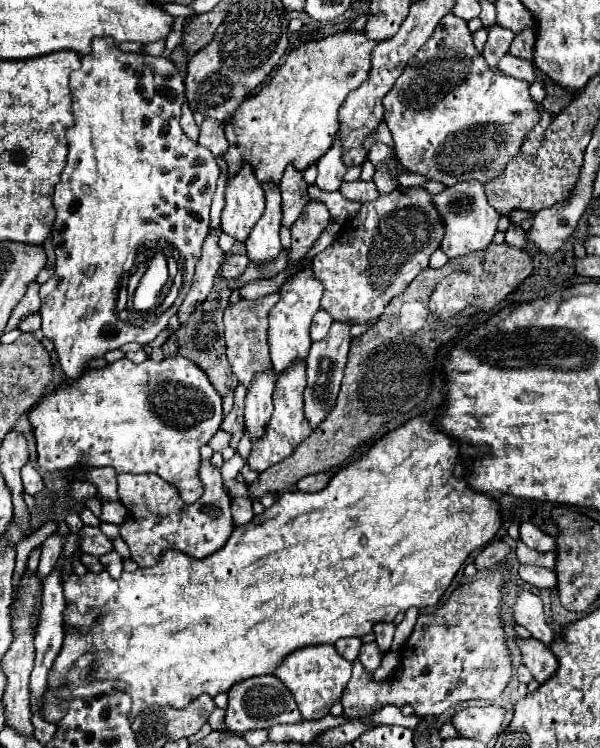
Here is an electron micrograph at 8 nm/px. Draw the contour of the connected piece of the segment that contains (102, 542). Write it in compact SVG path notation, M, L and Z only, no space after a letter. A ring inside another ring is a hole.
M83 527L79 533L81 539L81 551L101 557L109 551L113 551L113 541L101 533L99 527Z

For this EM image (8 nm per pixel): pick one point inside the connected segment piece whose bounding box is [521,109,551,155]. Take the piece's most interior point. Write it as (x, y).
(532, 142)

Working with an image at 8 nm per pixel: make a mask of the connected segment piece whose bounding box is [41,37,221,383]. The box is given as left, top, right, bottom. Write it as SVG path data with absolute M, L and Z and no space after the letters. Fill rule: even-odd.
M101 37L93 41L93 51L89 55L85 55L81 59L81 69L71 73L71 93L73 93L73 115L75 115L75 123L73 127L67 129L67 141L69 141L69 157L67 157L67 167L61 173L61 181L55 187L55 195L53 195L53 203L55 203L55 211L57 211L57 219L53 223L53 247L55 247L55 255L57 255L57 263L55 263L55 273L53 277L41 285L41 319L43 319L43 335L47 339L53 341L55 345L55 353L59 359L59 369L65 373L65 381L77 381L83 371L87 369L87 363L91 359L103 357L107 351L113 349L121 349L125 343L129 341L137 341L141 345L151 343L169 323L169 319L177 313L181 301L187 295L187 289L191 287L193 281L193 271L195 271L195 261L199 261L199 253L203 247L203 241L207 237L207 229L209 229L209 207L213 201L213 193L217 187L217 179L219 179L219 165L215 163L215 157L211 151L203 149L201 145L189 141L189 137L181 131L179 127L179 117L181 117L181 105L185 103L185 85L183 85L183 77L175 71L175 65L169 59L163 57L147 57L147 55L139 55L139 53L123 53L119 47L115 47L115 43L109 37ZM153 239L165 239L169 245L173 245L181 257L181 267L183 267L183 287L179 291L177 301L163 313L159 315L151 325L131 325L119 319L117 315L117 293L119 293L119 283L123 273L131 271L131 267L135 265L135 257L139 247L145 241L153 241Z

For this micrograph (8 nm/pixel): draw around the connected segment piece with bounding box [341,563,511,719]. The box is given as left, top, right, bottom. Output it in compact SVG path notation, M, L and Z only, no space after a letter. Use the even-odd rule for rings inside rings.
M507 563L499 565L497 571L493 571L491 575L485 575L481 579L475 579L471 583L457 587L451 593L451 597L445 601L445 605L441 605L439 609L431 613L421 613L411 637L401 647L401 665L391 679L375 681L373 675L367 673L359 661L353 661L353 675L341 697L345 707L345 717L359 719L359 717L367 717L375 713L383 705L403 707L407 703L413 707L417 717L439 717L447 709L463 701L497 699L511 679L511 651L507 647L503 621L499 615L499 607L501 607L505 585L507 585L507 569L509 569Z

